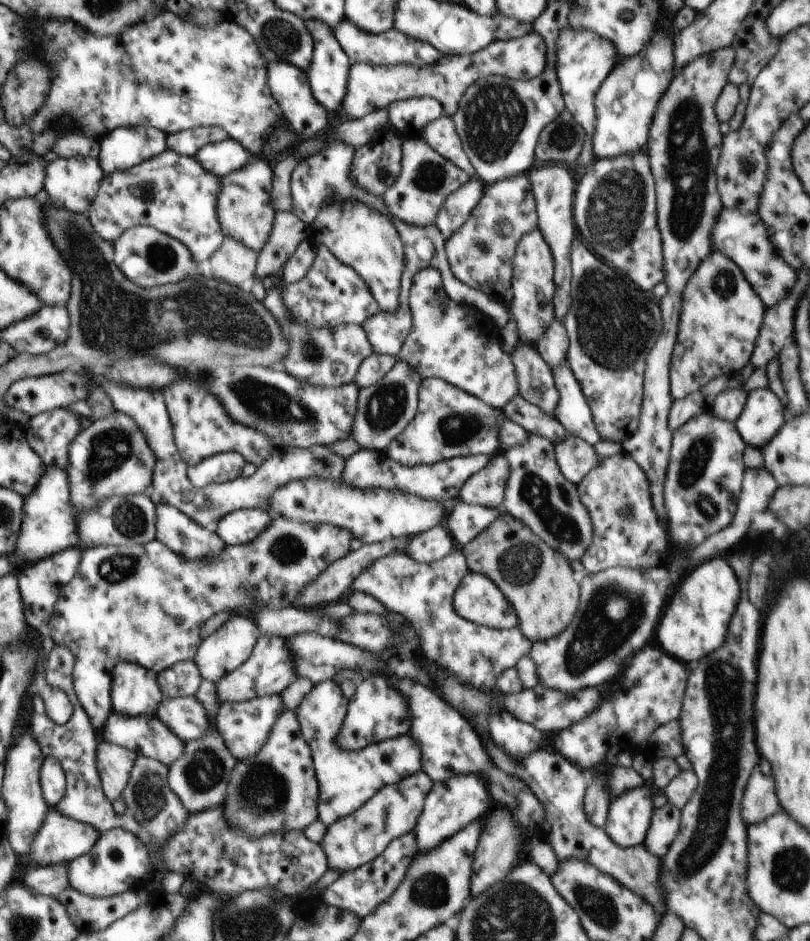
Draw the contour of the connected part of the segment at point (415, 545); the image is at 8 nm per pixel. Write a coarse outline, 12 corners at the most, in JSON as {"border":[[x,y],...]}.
{"border":[[438,525],[413,535],[405,553],[419,563],[445,557],[456,542]]}

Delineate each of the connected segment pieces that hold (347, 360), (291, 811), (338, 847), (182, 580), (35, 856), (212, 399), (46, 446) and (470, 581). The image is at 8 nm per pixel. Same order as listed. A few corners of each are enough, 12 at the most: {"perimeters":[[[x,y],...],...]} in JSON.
{"perimeters":[[[282,294],[263,305],[289,342],[280,368],[311,385],[355,382],[373,353],[362,325],[313,331]],[[296,709],[237,761],[227,821],[249,837],[318,819],[319,782]],[[420,770],[383,786],[320,842],[356,870],[412,833],[434,783]],[[274,516],[196,562],[82,549],[44,631],[99,735],[120,661],[192,660],[218,612],[296,606],[346,556]],[[51,807],[28,853],[66,865],[102,834]],[[180,367],[162,390],[180,456],[197,465],[236,451],[257,467],[271,438],[236,422]],[[69,409],[30,418],[24,431],[47,467],[66,470],[83,418]],[[469,570],[453,598],[467,621],[519,624],[512,603],[486,575]]]}

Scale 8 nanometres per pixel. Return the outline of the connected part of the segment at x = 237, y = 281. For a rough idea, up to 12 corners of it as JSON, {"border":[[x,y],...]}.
{"border":[[226,237],[209,275],[242,287],[254,278],[256,252]]}

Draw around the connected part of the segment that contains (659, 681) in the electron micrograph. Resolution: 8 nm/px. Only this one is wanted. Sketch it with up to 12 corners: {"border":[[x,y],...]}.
{"border":[[646,646],[620,688],[560,731],[556,752],[593,772],[679,718],[690,667]]}

